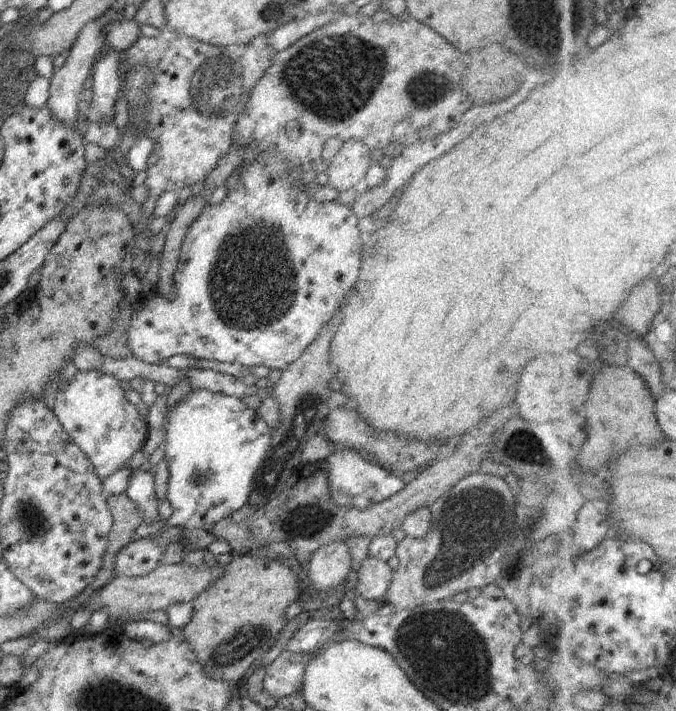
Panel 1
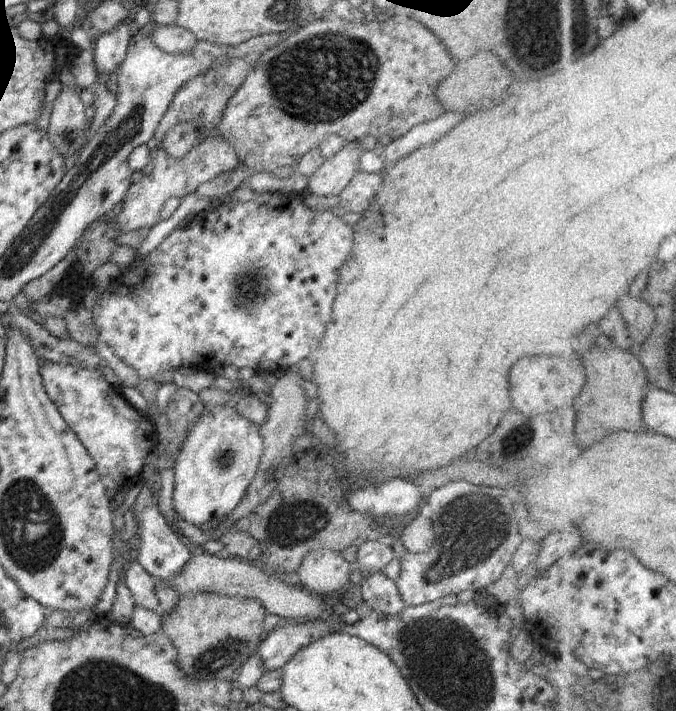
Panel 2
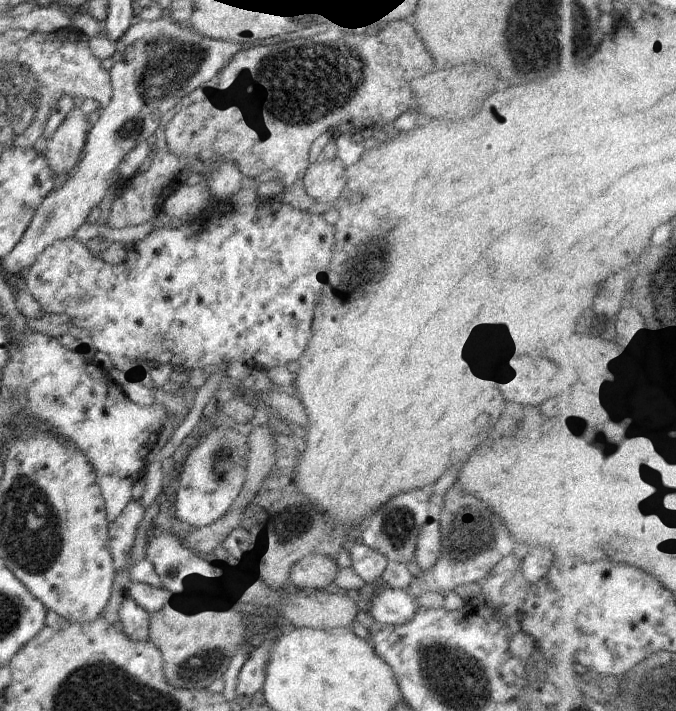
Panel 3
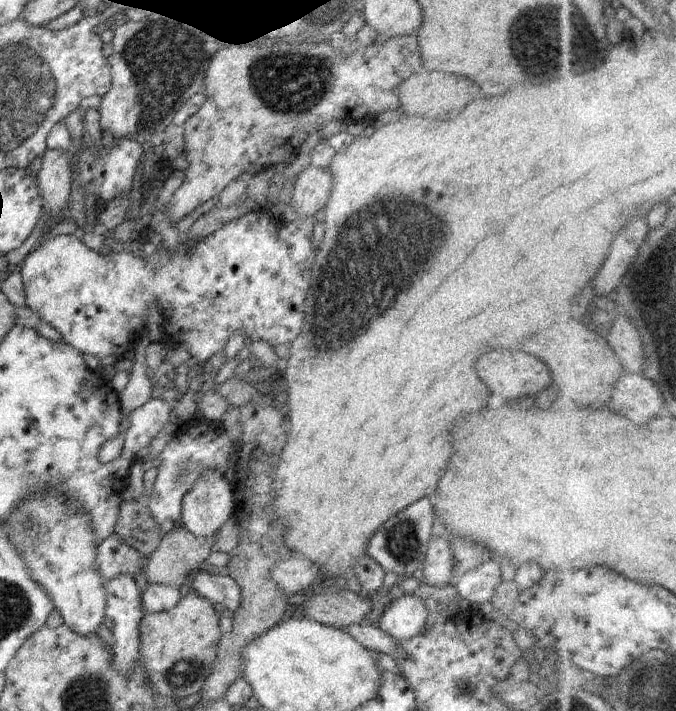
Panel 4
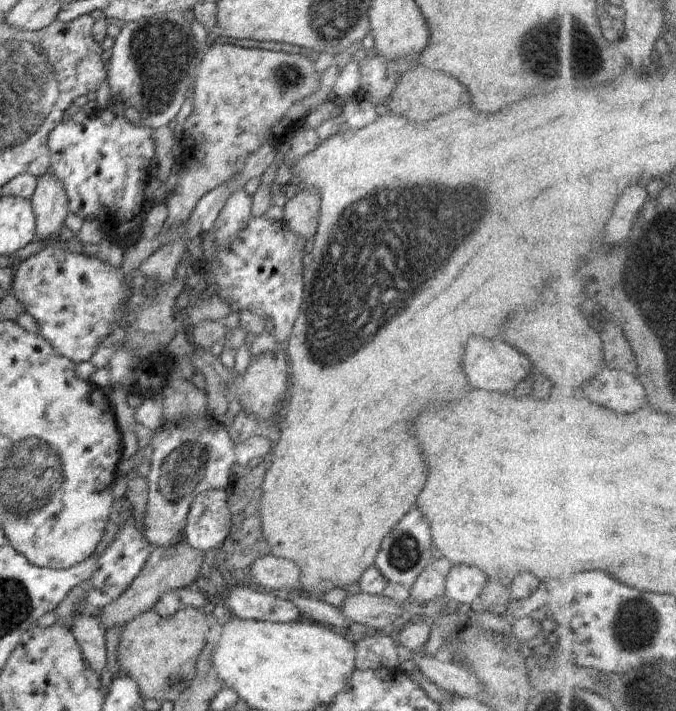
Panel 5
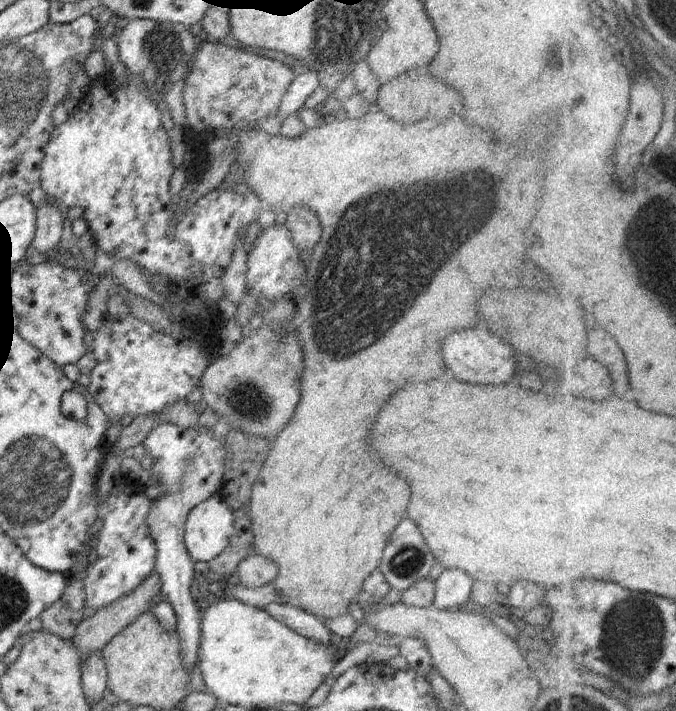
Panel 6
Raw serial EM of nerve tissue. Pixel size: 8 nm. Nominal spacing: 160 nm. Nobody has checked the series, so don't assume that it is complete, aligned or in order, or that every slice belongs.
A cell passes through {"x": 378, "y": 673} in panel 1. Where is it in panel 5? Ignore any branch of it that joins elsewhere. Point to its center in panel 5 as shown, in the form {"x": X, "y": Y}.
{"x": 283, "y": 668}

